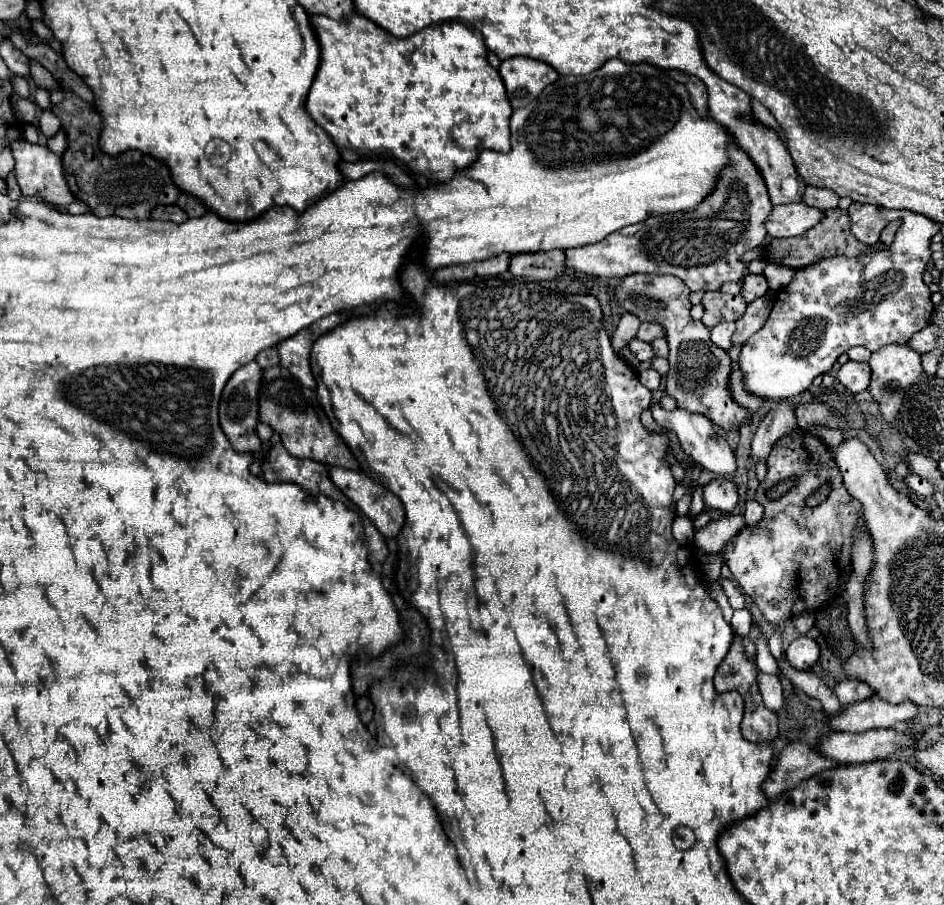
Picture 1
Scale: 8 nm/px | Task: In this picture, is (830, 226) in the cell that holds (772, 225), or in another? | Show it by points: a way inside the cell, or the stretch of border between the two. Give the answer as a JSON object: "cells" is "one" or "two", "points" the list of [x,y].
{"cells":"two","points":[[769,239],[791,238],[804,235],[809,229],[818,226],[825,219],[826,213],[824,210]]}

